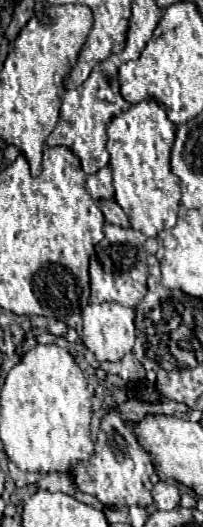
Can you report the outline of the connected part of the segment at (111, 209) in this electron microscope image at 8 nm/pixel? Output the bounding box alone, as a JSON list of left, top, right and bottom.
[98,200,128,226]

